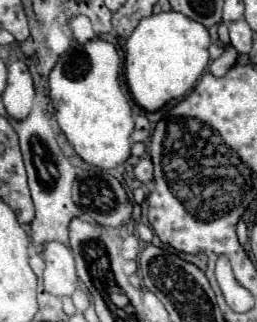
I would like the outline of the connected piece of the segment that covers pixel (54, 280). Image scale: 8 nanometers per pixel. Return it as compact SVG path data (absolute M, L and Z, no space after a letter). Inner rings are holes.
M47 242L43 246L45 260L45 290L53 296L71 296L77 288L77 274L71 250L61 242Z

